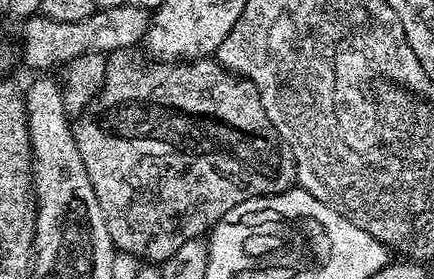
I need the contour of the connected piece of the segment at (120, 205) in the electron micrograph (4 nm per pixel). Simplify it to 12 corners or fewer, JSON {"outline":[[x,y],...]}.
{"outline":[[108,53],[72,121],[118,253],[294,187],[256,86]]}

